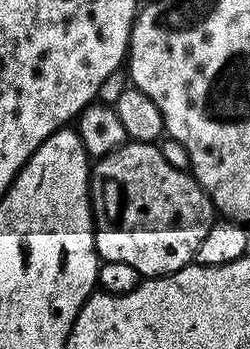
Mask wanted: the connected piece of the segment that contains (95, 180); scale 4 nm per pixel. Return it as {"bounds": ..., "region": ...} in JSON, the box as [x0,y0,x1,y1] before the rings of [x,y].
{"bounds":[90,142,214,278],"region":[[[125,142],[122,148],[118,148],[114,152],[110,152],[105,158],[95,159],[94,165],[90,170],[90,193],[92,196],[92,208],[94,211],[94,229],[96,231],[96,252],[100,255],[104,262],[121,262],[122,264],[130,264],[130,268],[134,268],[144,278],[158,278],[162,274],[173,274],[189,265],[195,259],[198,252],[198,244],[202,244],[206,232],[210,232],[214,221],[214,207],[208,194],[199,186],[196,179],[192,177],[188,170],[179,170],[174,168],[166,160],[166,156],[162,156],[159,145],[150,142]]]}

